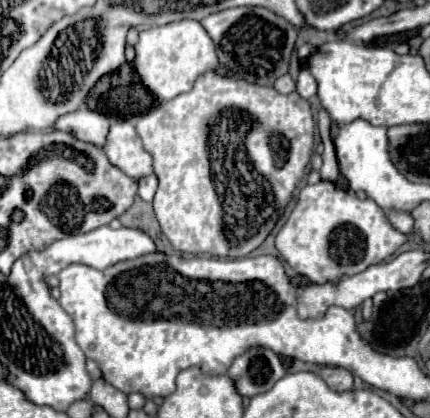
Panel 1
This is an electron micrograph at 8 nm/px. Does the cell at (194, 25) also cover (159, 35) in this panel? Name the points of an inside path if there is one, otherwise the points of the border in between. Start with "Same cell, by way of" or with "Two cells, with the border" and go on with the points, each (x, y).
Same cell, by way of (176, 30)

